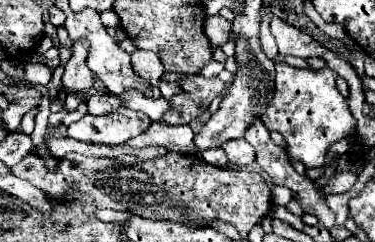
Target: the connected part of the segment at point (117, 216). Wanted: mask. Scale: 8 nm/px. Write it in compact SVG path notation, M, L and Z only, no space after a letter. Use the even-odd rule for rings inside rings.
M102 209L96 211L97 218L103 222L122 223L136 215L129 211L115 211L112 209Z

